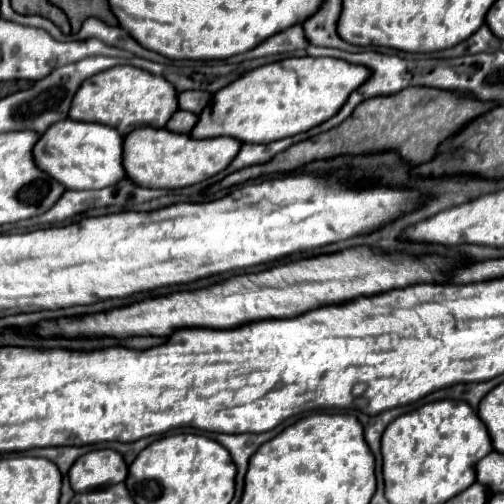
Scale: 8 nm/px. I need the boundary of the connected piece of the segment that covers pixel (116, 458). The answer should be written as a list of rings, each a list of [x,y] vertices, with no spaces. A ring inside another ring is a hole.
[[[92,450],[80,456],[70,472],[70,486],[74,492],[90,492],[110,484],[124,482],[128,476],[128,466],[116,450]]]

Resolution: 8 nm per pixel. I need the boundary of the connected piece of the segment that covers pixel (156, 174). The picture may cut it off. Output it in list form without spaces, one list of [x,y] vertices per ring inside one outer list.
[[[136,128],[124,136],[122,146],[122,166],[126,168],[126,178],[144,188],[182,188],[210,180],[222,172],[240,150],[240,142],[234,138],[194,140],[186,134],[168,132],[166,128]]]

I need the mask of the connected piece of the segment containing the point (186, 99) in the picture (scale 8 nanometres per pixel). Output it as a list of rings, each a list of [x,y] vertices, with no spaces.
[[[192,90],[192,92],[180,92],[178,94],[178,108],[194,112],[194,114],[200,114],[206,108],[208,102],[210,102],[210,94],[208,92]]]

